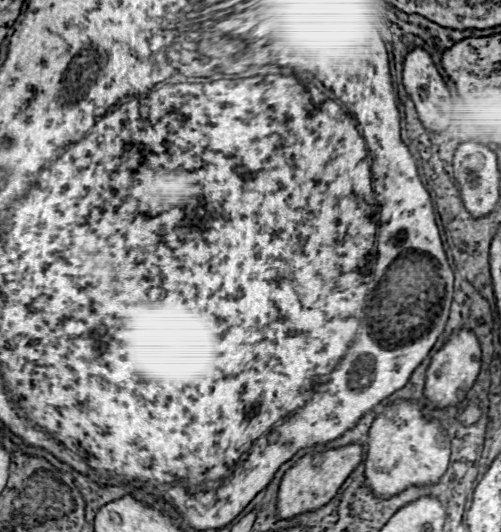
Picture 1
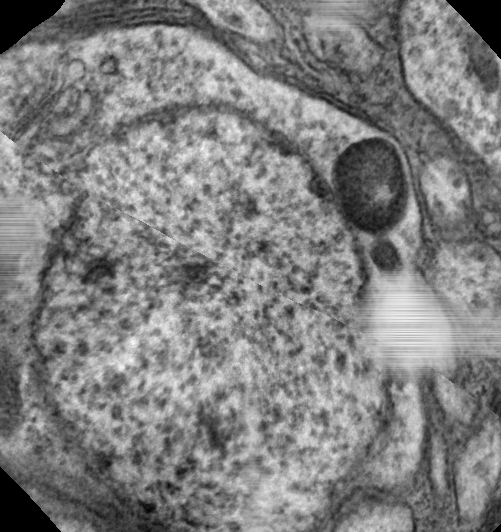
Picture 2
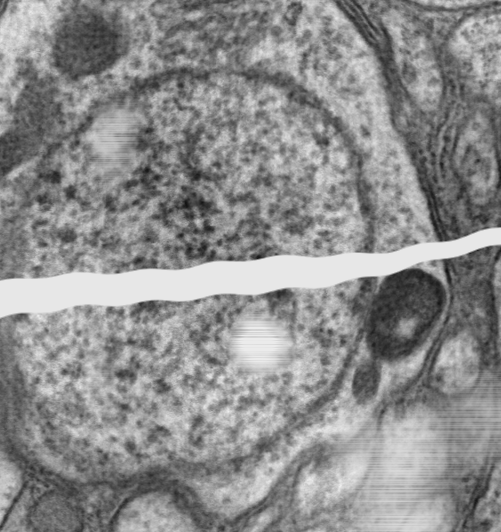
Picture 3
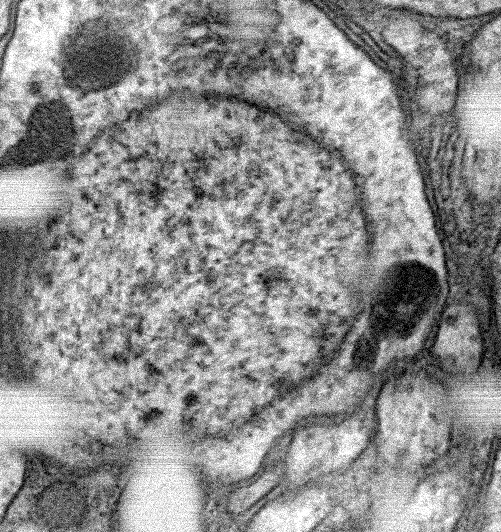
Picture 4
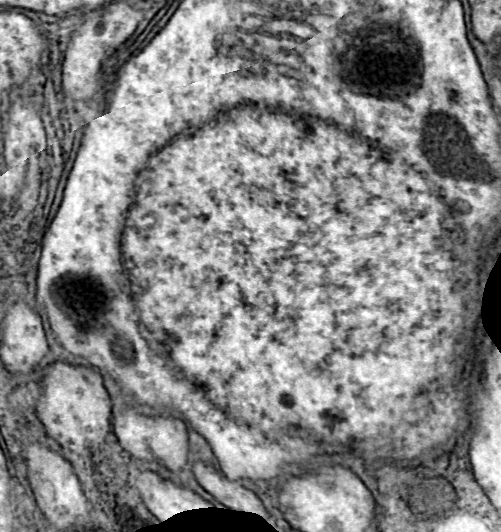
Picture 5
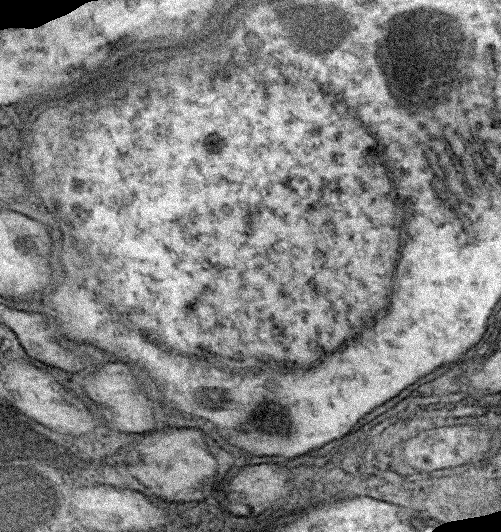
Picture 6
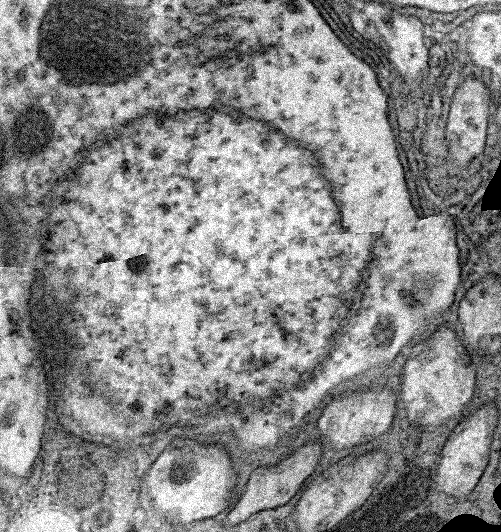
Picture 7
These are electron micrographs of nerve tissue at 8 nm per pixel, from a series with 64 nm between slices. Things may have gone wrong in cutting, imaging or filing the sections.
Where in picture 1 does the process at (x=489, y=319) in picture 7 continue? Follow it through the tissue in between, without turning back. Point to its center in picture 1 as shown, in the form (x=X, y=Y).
(x=455, y=368)

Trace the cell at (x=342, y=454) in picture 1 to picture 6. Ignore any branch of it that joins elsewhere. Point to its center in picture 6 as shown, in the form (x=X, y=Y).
(x=127, y=406)

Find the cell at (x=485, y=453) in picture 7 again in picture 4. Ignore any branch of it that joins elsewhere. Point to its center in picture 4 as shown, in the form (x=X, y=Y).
(x=429, y=523)

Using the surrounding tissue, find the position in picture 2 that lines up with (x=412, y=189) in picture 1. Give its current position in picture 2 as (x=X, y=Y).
(x=307, y=106)

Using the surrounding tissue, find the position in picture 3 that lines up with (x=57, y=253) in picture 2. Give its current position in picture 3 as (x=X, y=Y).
(x=116, y=98)

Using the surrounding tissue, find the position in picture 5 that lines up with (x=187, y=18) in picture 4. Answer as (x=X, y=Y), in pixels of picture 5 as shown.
(x=308, y=17)

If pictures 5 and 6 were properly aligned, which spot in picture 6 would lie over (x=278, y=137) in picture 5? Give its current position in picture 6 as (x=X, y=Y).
(x=373, y=185)

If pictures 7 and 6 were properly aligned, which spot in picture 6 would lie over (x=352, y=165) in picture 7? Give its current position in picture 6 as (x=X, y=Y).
(x=383, y=347)

